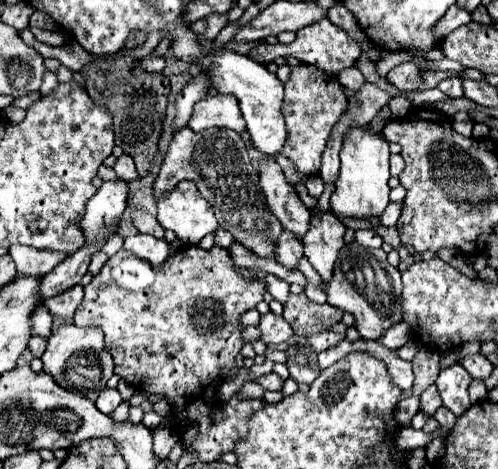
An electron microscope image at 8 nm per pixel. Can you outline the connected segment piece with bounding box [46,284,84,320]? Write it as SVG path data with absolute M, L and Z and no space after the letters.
M78 284L74 288L62 292L60 296L52 296L50 300L46 300L46 308L52 312L52 316L60 316L64 320L70 320L82 302L82 296L84 296L84 290Z

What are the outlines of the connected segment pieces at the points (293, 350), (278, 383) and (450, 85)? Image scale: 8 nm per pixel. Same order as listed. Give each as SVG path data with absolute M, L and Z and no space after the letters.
M308 342L290 344L286 350L286 366L290 370L290 378L296 382L312 384L320 374L316 364L316 352Z
M270 372L270 374L264 374L264 376L260 376L256 382L258 382L258 384L260 384L264 390L280 390L284 380L282 380L278 374Z
M452 76L452 78L446 78L438 84L438 88L448 96L448 98L462 98L464 96L464 90L462 90L462 80L458 76Z

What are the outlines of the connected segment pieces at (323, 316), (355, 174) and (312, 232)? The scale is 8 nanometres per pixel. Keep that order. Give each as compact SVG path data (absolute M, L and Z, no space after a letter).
M290 294L282 316L292 326L294 336L310 336L330 330L336 322L342 320L344 312L330 304L314 304L304 294Z
M352 128L344 140L340 152L340 176L336 180L336 190L330 198L330 208L340 220L348 218L380 218L388 206L388 142L382 134L370 134L364 128Z
M326 210L310 218L310 228L302 238L304 256L324 278L324 282L330 280L334 260L344 244L344 230L344 224L330 210Z

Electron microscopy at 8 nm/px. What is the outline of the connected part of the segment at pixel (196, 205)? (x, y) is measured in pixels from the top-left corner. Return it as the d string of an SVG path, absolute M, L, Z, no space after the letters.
M184 180L174 190L156 200L158 222L172 230L186 246L198 244L206 234L218 228L210 204L200 196L194 182Z

